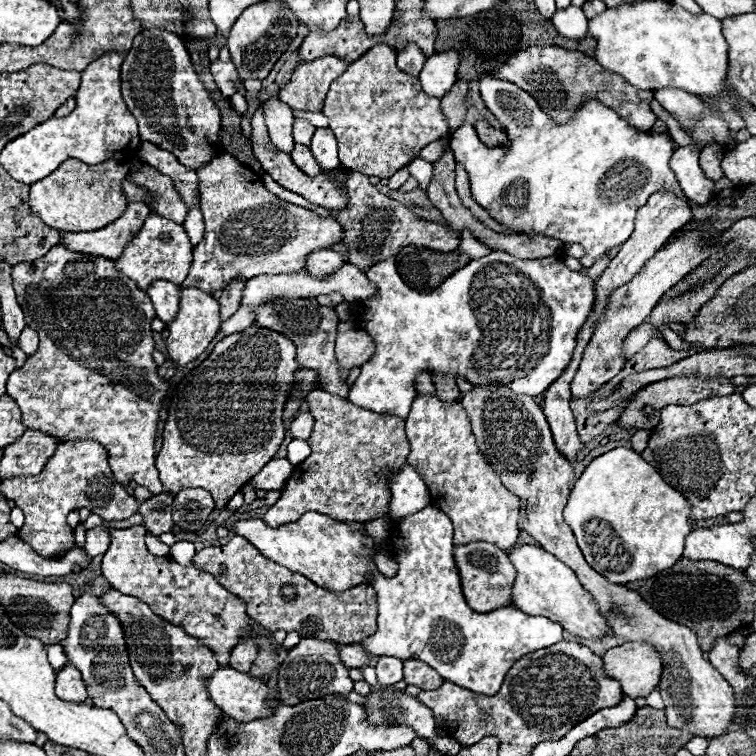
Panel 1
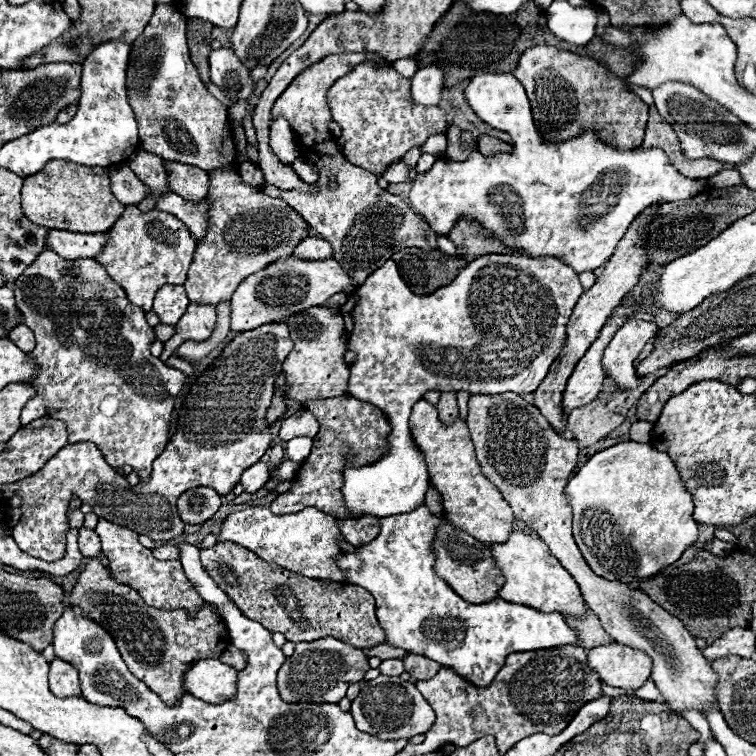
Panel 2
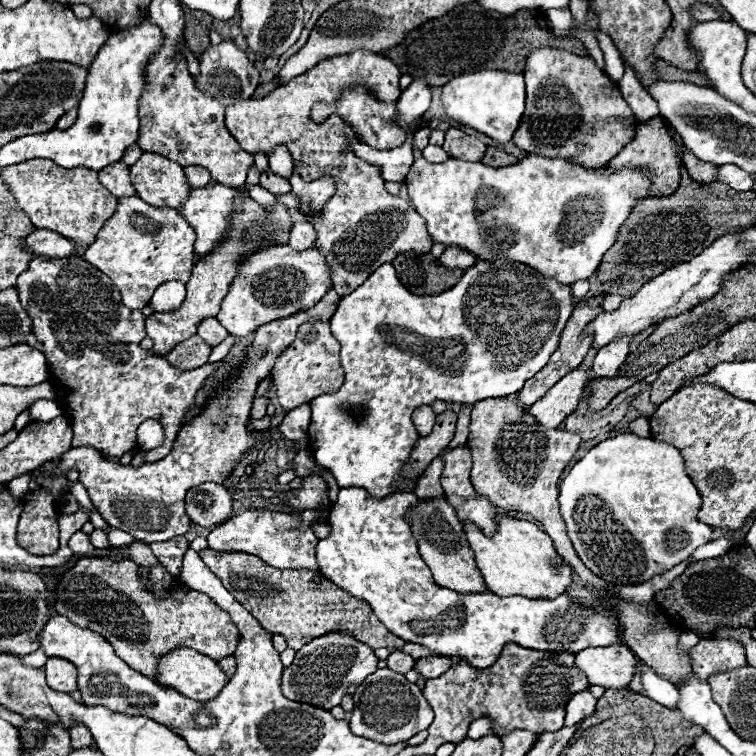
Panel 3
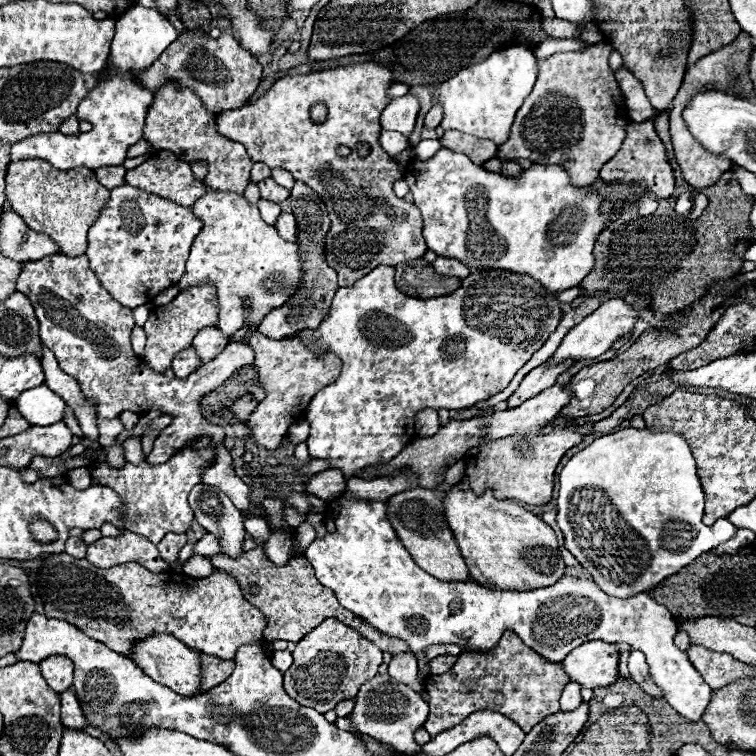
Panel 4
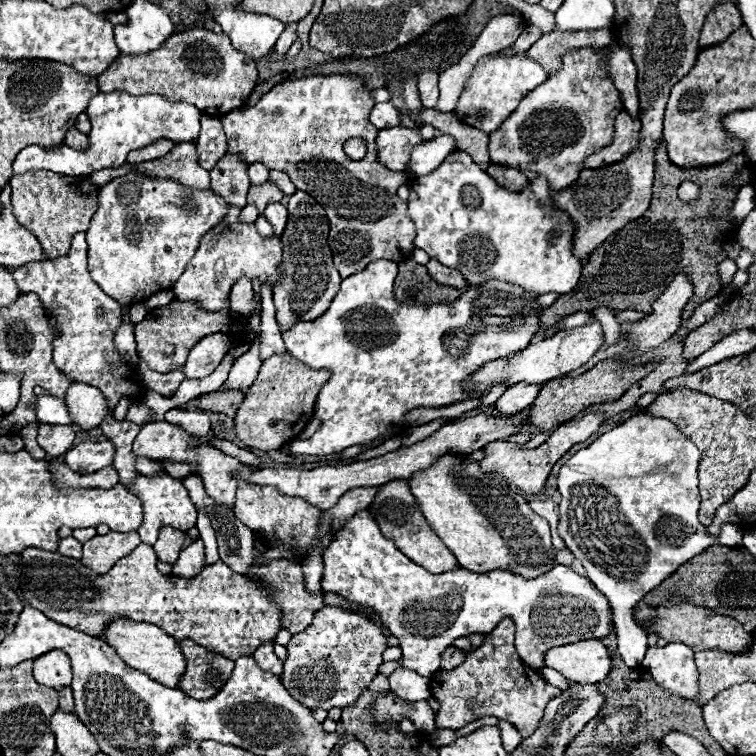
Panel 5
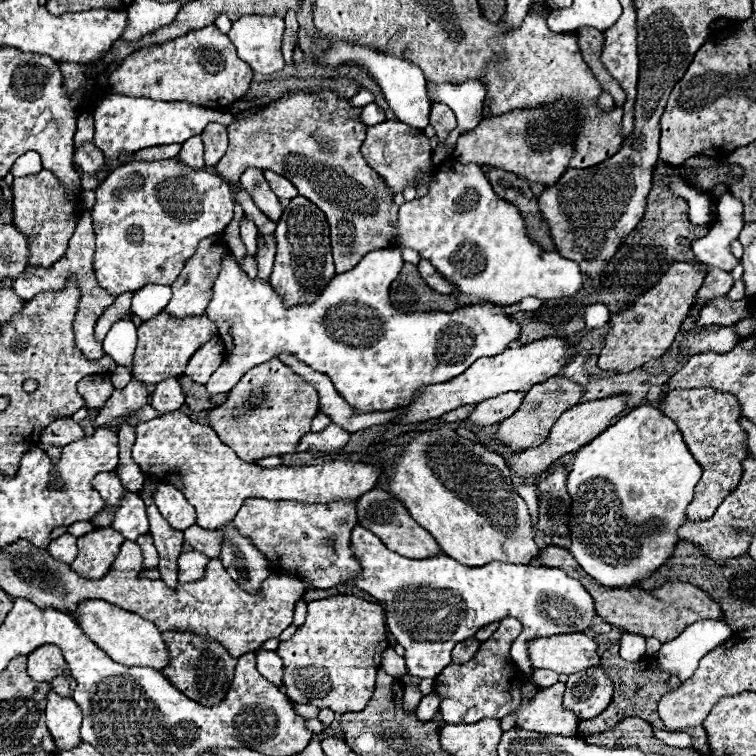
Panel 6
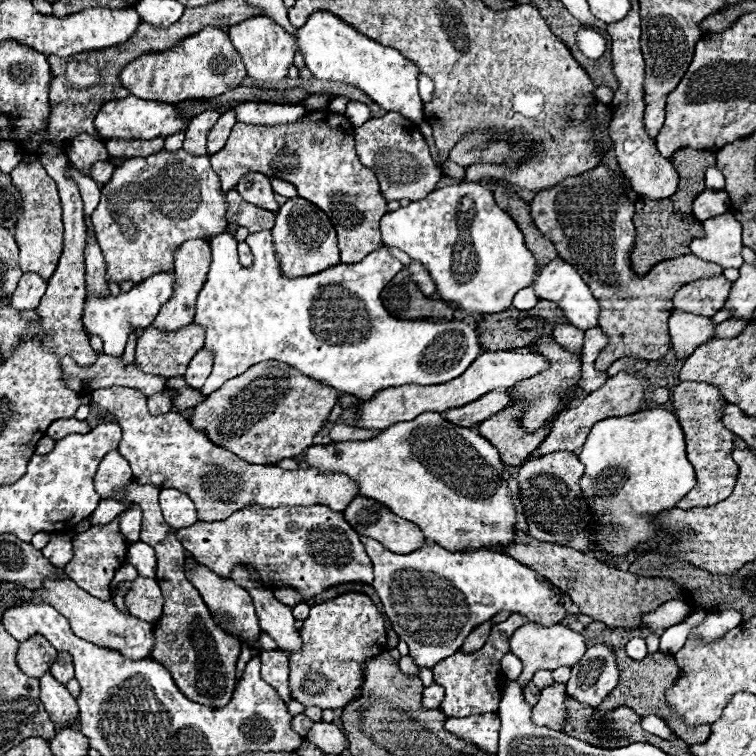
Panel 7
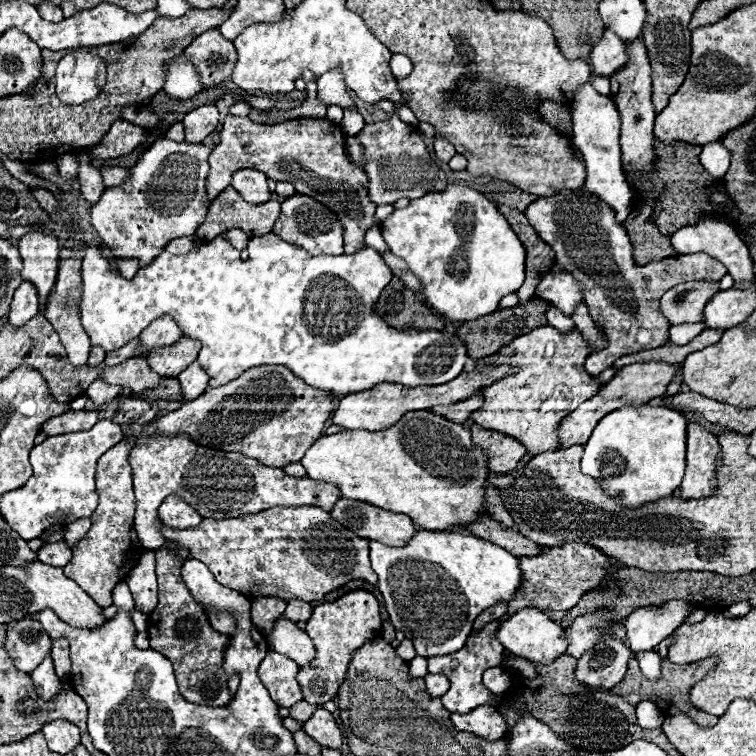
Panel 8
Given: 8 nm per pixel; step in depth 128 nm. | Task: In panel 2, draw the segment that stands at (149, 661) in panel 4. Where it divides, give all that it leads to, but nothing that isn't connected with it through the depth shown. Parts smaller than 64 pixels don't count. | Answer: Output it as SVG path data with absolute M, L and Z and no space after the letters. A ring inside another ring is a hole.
M200 660L194 662L186 672L186 690L210 704L220 704L234 696L238 684L238 672L222 664L220 660Z

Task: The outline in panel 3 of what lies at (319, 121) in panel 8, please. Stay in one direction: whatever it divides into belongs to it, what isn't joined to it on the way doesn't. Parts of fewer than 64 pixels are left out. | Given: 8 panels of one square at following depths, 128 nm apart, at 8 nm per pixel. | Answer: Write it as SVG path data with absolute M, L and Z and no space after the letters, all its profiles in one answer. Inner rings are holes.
M354 50L318 62L308 72L278 86L260 100L250 98L226 108L226 128L240 142L242 150L250 154L262 150L270 156L276 144L284 144L292 154L294 172L298 172L306 182L332 176L336 194L324 204L322 218L308 218L308 222L312 222L318 232L316 248L332 266L334 290L340 296L354 292L378 266L392 262L398 254L408 250L428 254L434 244L428 236L426 220L408 204L408 200L388 194L378 168L350 150L348 136L358 140L356 132L336 114L328 116L322 124L316 124L310 118L316 102L336 104L342 88L350 84L366 84L382 102L398 100L402 92L398 78L400 70L392 60L370 50Z

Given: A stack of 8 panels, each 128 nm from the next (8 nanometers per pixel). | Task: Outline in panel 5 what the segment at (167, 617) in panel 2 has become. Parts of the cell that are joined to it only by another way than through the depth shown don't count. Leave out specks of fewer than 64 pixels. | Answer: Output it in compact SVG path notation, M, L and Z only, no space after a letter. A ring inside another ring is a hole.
M140 544L134 548L126 558L118 560L116 566L106 572L106 574L96 574L90 572L88 566L80 564L76 558L62 556L58 552L46 552L38 548L28 548L22 554L22 564L20 564L20 594L26 604L40 608L48 618L70 626L70 628L80 628L82 632L88 632L96 638L104 638L104 628L116 620L116 618L128 618L136 622L150 622L160 626L164 632L174 636L176 640L194 640L196 644L208 648L210 652L222 654L224 658L238 660L240 656L252 654L262 642L274 640L278 630L280 630L280 612L274 608L272 598L268 588L260 588L260 584L246 580L242 574L232 572L224 562L216 562L204 572L200 572L194 578L180 578L180 576L170 576L162 574L156 568L156 554L152 546Z

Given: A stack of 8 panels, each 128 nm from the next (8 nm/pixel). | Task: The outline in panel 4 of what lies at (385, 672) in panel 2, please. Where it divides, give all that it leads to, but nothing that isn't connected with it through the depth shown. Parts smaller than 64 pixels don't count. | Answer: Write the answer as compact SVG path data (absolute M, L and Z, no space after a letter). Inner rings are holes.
M400 652L400 654L394 654L394 658L390 660L388 664L388 674L398 680L398 682L404 682L408 684L412 690L420 692L422 694L422 680L416 678L416 672L418 672L418 660L414 658L412 652Z

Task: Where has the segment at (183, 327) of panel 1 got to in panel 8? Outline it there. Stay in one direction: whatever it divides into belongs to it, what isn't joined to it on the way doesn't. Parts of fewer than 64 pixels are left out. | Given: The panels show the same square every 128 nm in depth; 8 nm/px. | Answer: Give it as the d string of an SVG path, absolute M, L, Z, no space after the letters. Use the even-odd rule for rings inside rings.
M198 360L190 364L190 368L186 368L180 376L180 386L182 386L182 392L184 392L184 400L182 402L192 402L196 400L208 386L208 374L204 372L204 368L200 368Z

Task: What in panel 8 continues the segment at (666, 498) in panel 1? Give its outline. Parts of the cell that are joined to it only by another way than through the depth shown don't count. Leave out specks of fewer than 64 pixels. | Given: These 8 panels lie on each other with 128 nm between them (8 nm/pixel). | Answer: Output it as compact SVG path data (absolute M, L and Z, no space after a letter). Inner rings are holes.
M642 404L638 408L622 406L620 410L606 414L594 428L590 440L584 444L582 472L596 478L604 488L604 492L618 498L620 504L624 504L626 508L652 504L652 500L670 496L682 484L686 472L686 426L688 420L680 412L664 406L648 406L648 404ZM652 650L636 652L634 658L640 662L640 670L646 678L656 680L660 676L660 656L656 652L652 652Z

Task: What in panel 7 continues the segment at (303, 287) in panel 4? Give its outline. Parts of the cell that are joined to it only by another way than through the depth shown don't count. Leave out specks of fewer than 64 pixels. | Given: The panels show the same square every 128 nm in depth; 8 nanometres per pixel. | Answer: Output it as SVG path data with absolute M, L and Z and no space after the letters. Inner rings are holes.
M296 196L280 206L276 214L276 226L272 228L276 258L280 260L282 276L310 276L314 272L322 272L322 268L330 268L340 262L336 232L330 224L328 216L316 208L312 202Z

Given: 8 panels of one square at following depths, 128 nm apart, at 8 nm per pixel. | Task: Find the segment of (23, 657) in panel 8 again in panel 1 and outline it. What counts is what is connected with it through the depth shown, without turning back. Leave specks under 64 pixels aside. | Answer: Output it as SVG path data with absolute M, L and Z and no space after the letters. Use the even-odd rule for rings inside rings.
M66 666L56 674L56 694L64 702L72 702L72 704L86 702L88 692L80 672L74 666Z

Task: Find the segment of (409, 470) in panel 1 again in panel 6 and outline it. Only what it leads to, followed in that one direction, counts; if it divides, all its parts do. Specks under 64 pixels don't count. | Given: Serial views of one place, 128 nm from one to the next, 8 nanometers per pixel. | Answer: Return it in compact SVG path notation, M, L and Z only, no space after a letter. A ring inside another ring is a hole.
M398 248L370 252L350 272L336 274L336 278L318 294L314 304L284 308L280 296L268 282L262 284L258 278L250 280L244 272L240 272L232 254L226 256L222 260L220 276L214 282L212 300L206 312L206 316L218 326L218 334L226 346L226 356L222 366L206 382L208 392L230 392L244 372L268 362L280 352L290 352L312 370L326 374L336 392L340 392L340 396L344 396L356 412L386 412L410 404L416 392L428 384L440 384L444 380L452 380L452 376L460 376L460 372L466 372L466 368L480 356L496 356L498 352L508 350L508 346L516 342L516 336L520 336L520 324L512 318L512 314L506 314L504 306L486 300L462 306L456 312L396 312L388 302L388 296L390 284L402 264L404 260ZM328 424L322 432L308 434L296 446L296 452L336 452L346 446L350 440L350 432L340 428L338 424Z

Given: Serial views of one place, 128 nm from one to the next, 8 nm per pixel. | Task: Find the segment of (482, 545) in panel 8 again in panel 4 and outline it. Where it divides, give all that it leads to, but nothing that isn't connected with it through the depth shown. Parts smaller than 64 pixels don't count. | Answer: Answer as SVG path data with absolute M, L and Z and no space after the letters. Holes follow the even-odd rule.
M340 496L332 500L324 512L326 528L328 532L320 538L316 538L304 552L304 558L310 560L310 564L316 570L316 578L320 584L330 588L340 604L360 618L364 618L368 624L372 624L376 630L396 636L408 642L408 648L418 658L418 669L424 675L429 674L428 660L424 658L424 648L430 644L460 644L464 650L472 652L490 652L500 636L510 630L518 636L526 646L536 650L540 656L544 656L550 662L560 662L564 656L590 640L602 640L612 644L628 644L630 648L636 648L644 652L650 674L656 684L664 690L664 698L668 704L686 720L702 720L712 688L702 680L698 670L690 664L686 652L678 650L674 646L676 636L676 620L664 608L662 604L656 604L650 598L648 592L640 592L632 598L616 598L608 596L598 588L594 580L576 580L570 576L564 576L554 586L548 588L536 588L530 592L498 592L486 586L480 586L476 582L460 582L460 584L448 584L440 582L434 576L426 574L410 556L410 552L404 548L404 544L398 540L396 530L392 528L388 520L388 504L386 500L348 500L346 496Z

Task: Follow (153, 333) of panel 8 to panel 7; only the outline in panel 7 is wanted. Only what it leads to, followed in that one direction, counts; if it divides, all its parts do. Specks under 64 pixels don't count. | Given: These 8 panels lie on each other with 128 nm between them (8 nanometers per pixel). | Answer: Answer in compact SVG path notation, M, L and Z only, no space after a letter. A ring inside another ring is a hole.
M188 240L184 242L176 254L174 254L174 274L176 274L176 288L172 294L172 300L160 308L160 314L154 320L156 328L162 330L178 330L182 326L188 326L194 320L196 314L196 296L200 294L200 288L204 286L204 280L208 276L208 260L212 258L212 250L208 248L208 240Z

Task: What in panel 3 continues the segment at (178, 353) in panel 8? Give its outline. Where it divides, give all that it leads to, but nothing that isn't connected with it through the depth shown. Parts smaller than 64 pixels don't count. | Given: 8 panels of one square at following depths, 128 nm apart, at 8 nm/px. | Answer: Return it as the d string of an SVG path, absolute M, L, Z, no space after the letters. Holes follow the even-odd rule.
M238 190L236 204L230 216L230 226L228 232L224 234L224 240L212 252L208 252L208 256L200 258L194 264L186 288L182 282L166 282L154 292L150 306L156 314L146 318L146 334L154 340L154 352L166 356L176 344L194 336L196 324L200 320L204 320L206 316L216 316L220 312L220 304L226 298L232 280L238 276L244 258L272 244L288 244L290 230L292 230L292 218L282 202L274 204L272 208L262 208L248 196L246 190Z

